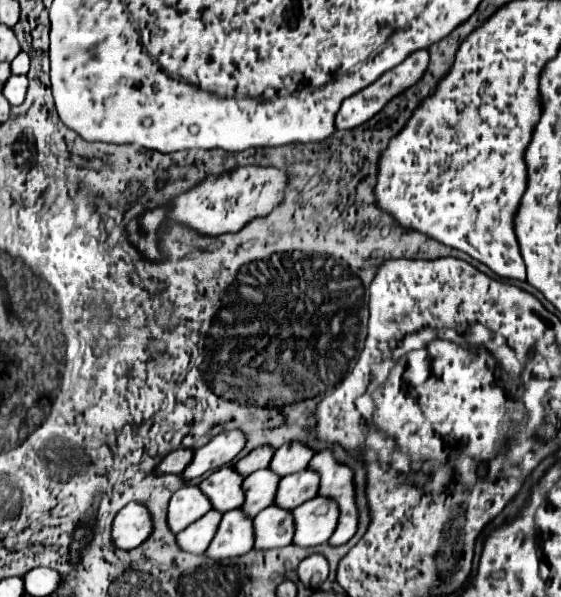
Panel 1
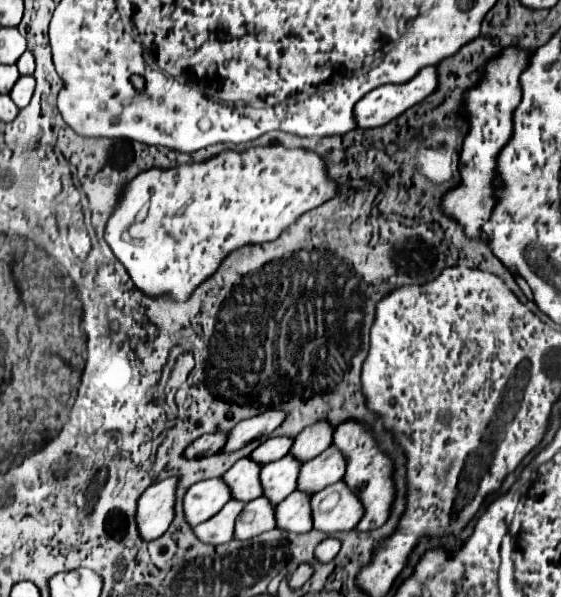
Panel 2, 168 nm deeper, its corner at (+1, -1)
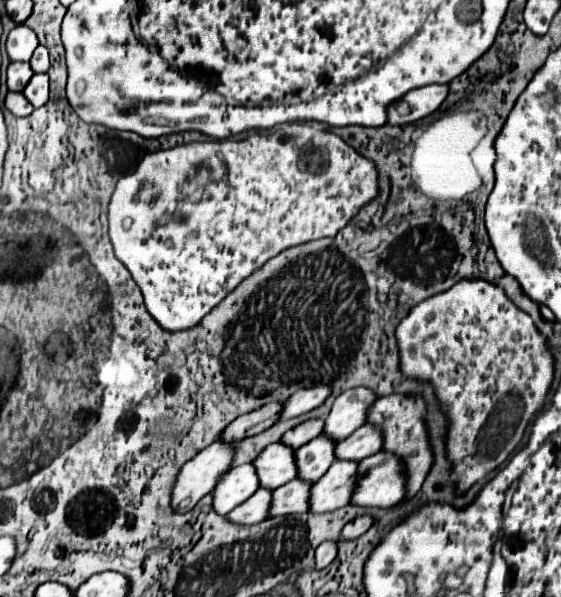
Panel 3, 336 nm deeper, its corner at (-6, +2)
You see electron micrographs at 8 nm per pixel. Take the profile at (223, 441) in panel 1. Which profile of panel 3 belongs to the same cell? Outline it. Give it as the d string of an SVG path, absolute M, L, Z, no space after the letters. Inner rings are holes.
M318 385L312 389L300 389L298 393L294 393L290 399L286 399L282 403L282 411L278 415L278 421L288 421L288 419L294 419L302 413L316 409L318 405L324 403L324 399L328 395L330 395L330 389L326 385Z

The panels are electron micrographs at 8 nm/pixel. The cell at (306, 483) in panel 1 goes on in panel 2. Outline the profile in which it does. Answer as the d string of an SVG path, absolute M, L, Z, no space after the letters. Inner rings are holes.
M329 446L325 452L305 462L299 476L299 490L303 492L319 492L329 484L335 484L345 474L345 458L339 448Z

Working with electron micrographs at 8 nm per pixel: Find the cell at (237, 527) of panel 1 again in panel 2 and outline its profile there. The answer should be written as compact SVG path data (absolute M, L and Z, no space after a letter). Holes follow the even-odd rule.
M259 496L245 504L245 510L235 524L235 538L247 540L271 528L275 528L275 504L269 504L265 496Z

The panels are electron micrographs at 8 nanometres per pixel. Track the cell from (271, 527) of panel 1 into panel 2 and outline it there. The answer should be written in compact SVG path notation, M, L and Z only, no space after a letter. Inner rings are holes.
M295 490L289 498L277 504L277 526L289 532L309 532L313 528L309 500L311 494Z

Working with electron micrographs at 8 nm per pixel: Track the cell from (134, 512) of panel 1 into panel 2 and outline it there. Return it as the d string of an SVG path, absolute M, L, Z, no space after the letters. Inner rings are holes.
M169 476L149 486L137 504L137 526L143 540L155 540L167 532L175 518L177 476Z

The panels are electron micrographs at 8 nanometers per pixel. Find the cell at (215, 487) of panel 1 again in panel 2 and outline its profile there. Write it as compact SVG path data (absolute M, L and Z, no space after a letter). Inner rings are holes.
M245 456L245 458L237 460L223 474L223 480L229 484L235 500L249 502L249 500L255 500L255 498L263 496L263 488L261 488L261 482L259 482L261 468L263 466L253 462L251 456Z

